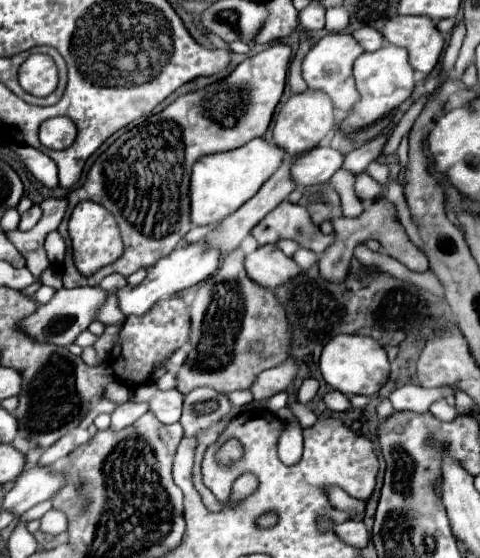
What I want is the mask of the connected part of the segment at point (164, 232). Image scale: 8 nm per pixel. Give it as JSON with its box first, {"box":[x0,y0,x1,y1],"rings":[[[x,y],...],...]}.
{"box":[59,43,291,287],"rings":[[[273,43],[265,51],[240,63],[227,79],[211,83],[197,93],[179,97],[155,117],[149,117],[141,125],[125,131],[105,153],[97,157],[83,187],[79,187],[79,195],[71,191],[67,197],[81,197],[81,201],[91,199],[107,207],[121,229],[125,255],[95,275],[83,277],[73,267],[73,259],[69,259],[71,243],[67,243],[67,255],[59,265],[63,287],[95,287],[111,273],[129,277],[139,269],[153,267],[157,259],[169,255],[179,241],[183,241],[191,229],[189,181],[193,163],[199,157],[231,151],[265,135],[273,109],[285,89],[289,59],[291,47]]]}

